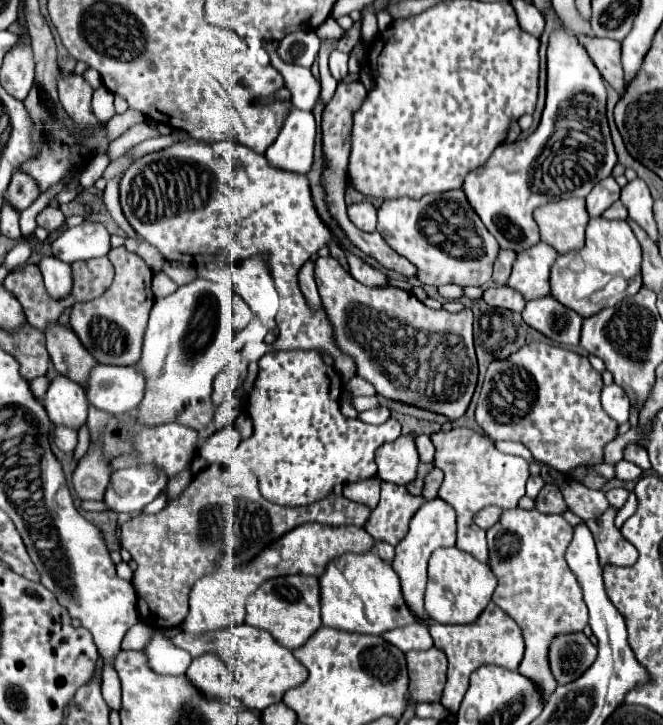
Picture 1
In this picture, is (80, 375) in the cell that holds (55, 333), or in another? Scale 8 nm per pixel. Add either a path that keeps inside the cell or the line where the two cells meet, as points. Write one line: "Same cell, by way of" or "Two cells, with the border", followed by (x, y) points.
Same cell, by way of (75, 353)

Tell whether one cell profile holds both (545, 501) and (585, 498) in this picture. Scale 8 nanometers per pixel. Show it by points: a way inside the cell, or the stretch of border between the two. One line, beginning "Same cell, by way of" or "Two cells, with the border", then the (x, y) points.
Two cells, with the border (560, 486), (560, 490), (563, 494), (568, 510)

